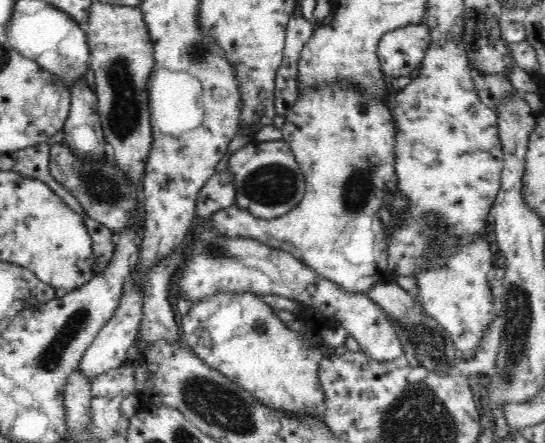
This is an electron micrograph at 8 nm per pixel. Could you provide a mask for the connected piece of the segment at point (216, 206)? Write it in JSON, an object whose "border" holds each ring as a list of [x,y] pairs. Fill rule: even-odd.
{"border":[[[225,170],[215,173],[210,182],[205,183],[196,198],[196,216],[210,217],[215,211],[236,204],[236,188],[232,174]]]}

